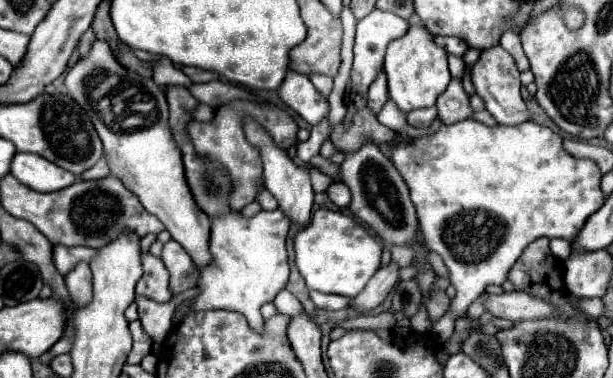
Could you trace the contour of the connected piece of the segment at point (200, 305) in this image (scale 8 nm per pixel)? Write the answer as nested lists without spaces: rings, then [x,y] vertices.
[[[261,210],[253,218],[243,218],[237,212],[215,218],[211,222],[211,254],[215,256],[215,264],[211,268],[201,268],[199,288],[201,294],[191,302],[183,302],[175,312],[175,322],[183,320],[189,310],[235,310],[241,312],[249,326],[255,332],[263,332],[263,316],[259,312],[261,304],[271,302],[279,290],[285,288],[289,278],[287,264],[287,232],[291,228],[291,220],[283,214],[283,210]]]

